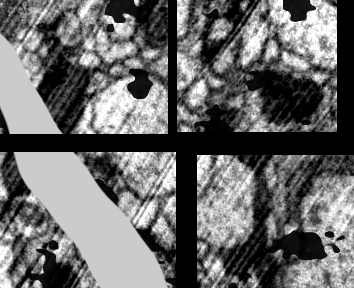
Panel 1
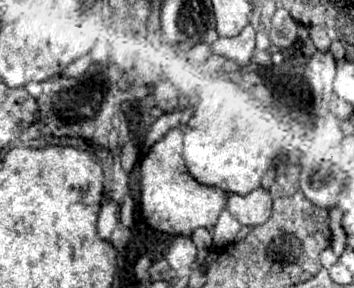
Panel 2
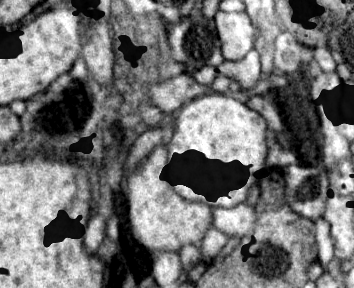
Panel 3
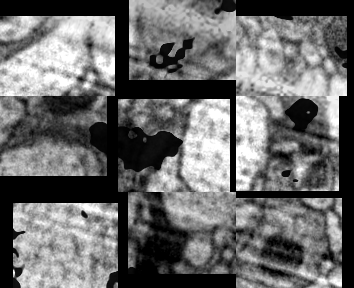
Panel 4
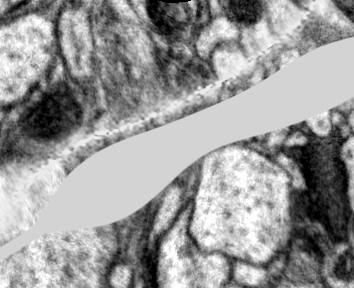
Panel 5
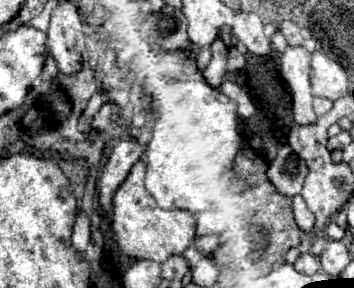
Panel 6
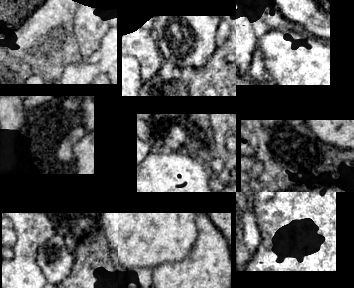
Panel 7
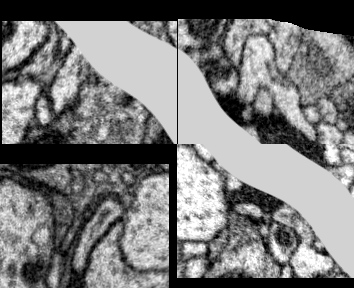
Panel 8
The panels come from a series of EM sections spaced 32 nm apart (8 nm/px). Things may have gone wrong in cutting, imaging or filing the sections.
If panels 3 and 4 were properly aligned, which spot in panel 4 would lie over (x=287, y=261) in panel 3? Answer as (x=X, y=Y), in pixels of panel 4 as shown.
(x=298, y=255)

